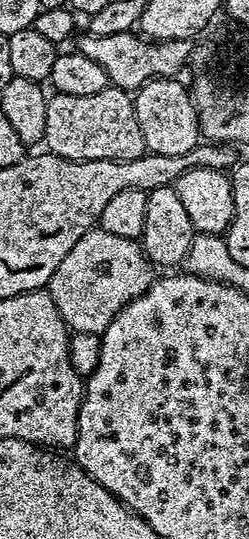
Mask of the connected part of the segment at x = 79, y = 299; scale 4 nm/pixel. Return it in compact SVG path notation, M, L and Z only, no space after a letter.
M93 226L78 238L78 242L74 242L46 288L52 293L64 323L72 332L103 334L113 318L152 285L152 271L153 265L137 241Z

